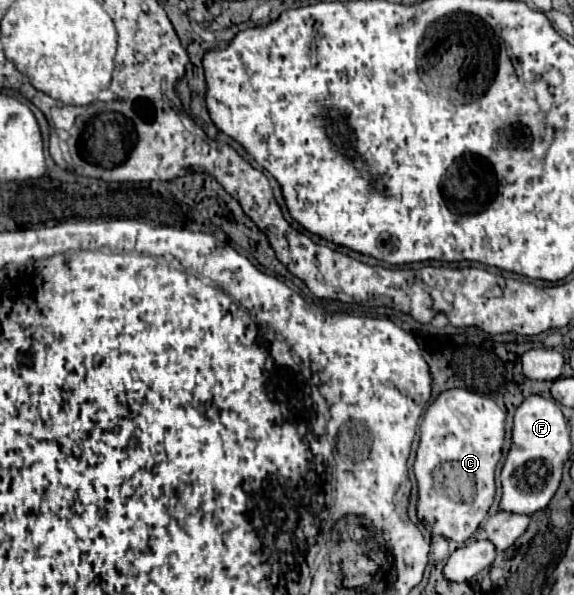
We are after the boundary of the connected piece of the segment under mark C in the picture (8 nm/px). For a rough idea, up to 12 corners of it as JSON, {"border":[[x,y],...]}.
{"border":[[446,389],[420,425],[418,519],[464,543],[494,499],[504,411]]}

